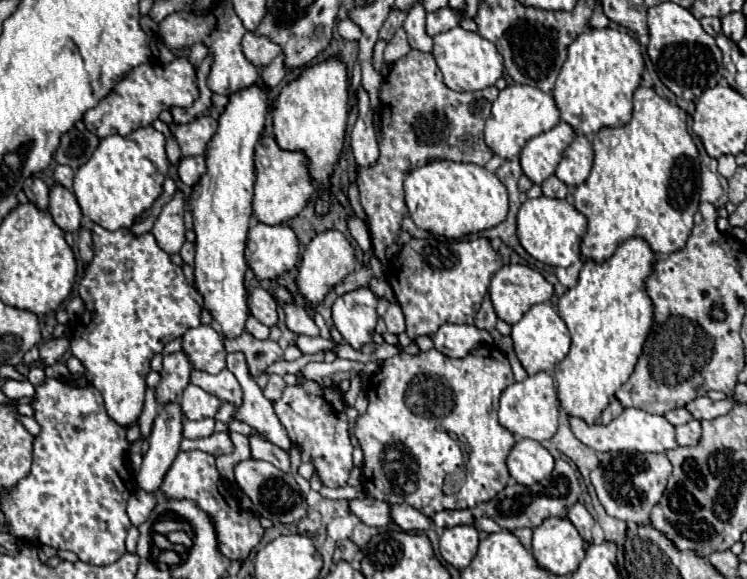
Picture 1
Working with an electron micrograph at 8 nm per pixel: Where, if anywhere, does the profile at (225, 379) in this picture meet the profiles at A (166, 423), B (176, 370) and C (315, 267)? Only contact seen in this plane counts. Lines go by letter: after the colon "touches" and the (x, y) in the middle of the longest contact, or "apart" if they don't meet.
A: apart
B: touches (190, 376)
C: apart

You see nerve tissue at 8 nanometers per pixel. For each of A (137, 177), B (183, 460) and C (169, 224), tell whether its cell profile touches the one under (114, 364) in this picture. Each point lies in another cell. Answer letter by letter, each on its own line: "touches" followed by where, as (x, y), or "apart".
A: touches (107, 229)
B: apart
C: touches (159, 246)

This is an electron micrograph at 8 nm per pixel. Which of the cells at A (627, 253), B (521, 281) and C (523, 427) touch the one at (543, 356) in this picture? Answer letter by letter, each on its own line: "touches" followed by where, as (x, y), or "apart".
A: touches (569, 334)
B: touches (527, 310)
C: touches (540, 372)

